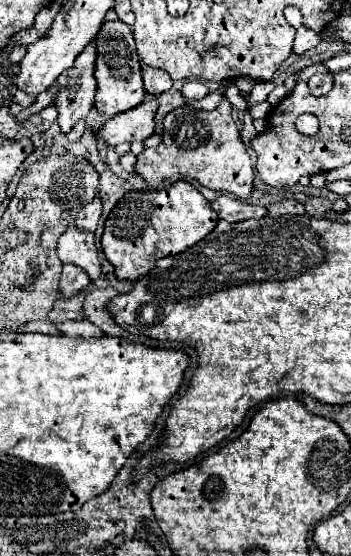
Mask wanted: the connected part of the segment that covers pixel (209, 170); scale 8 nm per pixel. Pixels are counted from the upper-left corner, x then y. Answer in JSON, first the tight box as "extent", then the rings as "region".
{"extent":[136,102,254,198],"region":[[[228,102],[212,112],[198,110],[198,114],[194,112],[194,116],[186,116],[186,112],[182,110],[170,112],[164,118],[162,144],[138,154],[136,172],[152,186],[160,186],[166,180],[176,178],[178,174],[180,178],[188,178],[210,190],[234,194],[236,198],[250,198],[254,182],[252,162],[244,148],[240,130],[230,116]]]}

